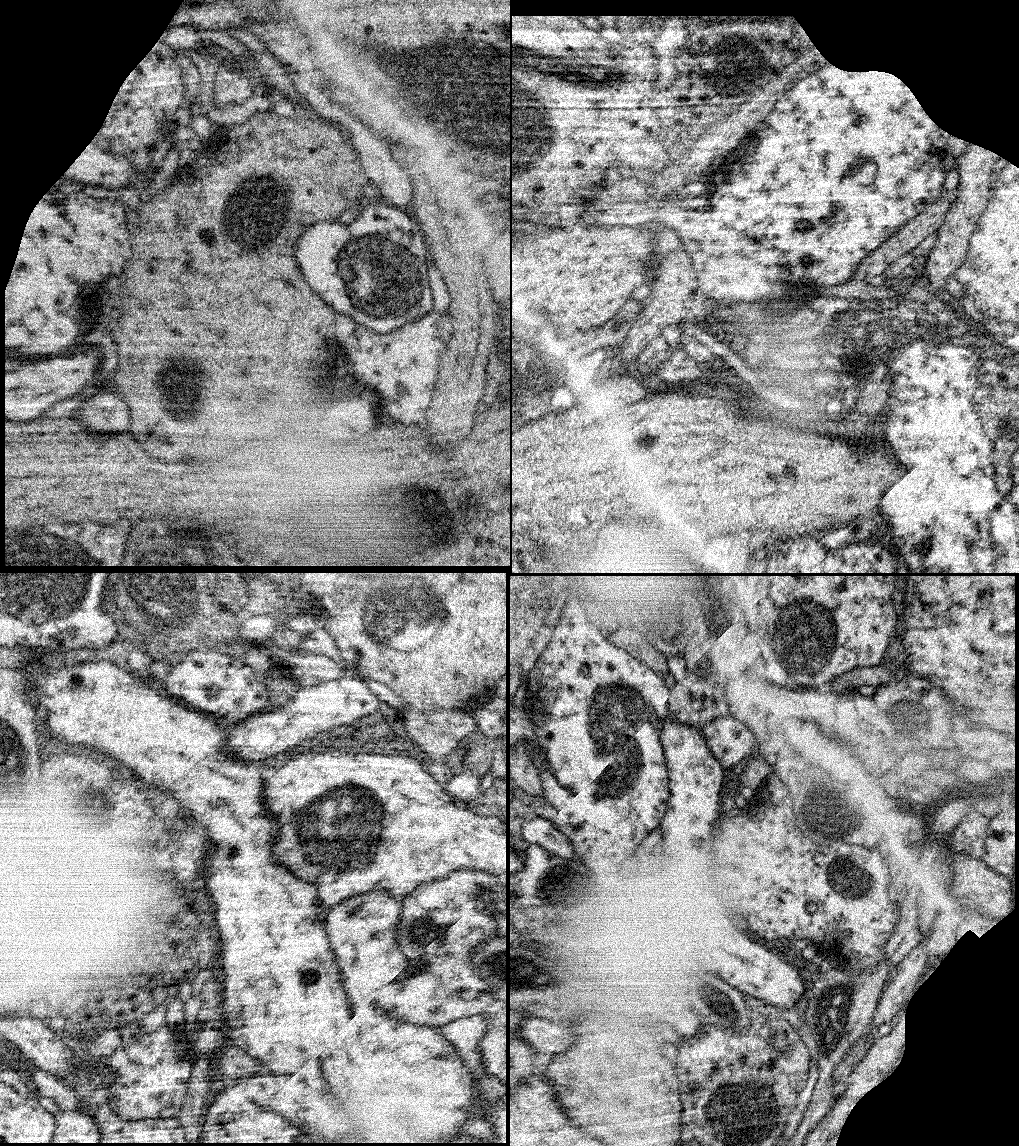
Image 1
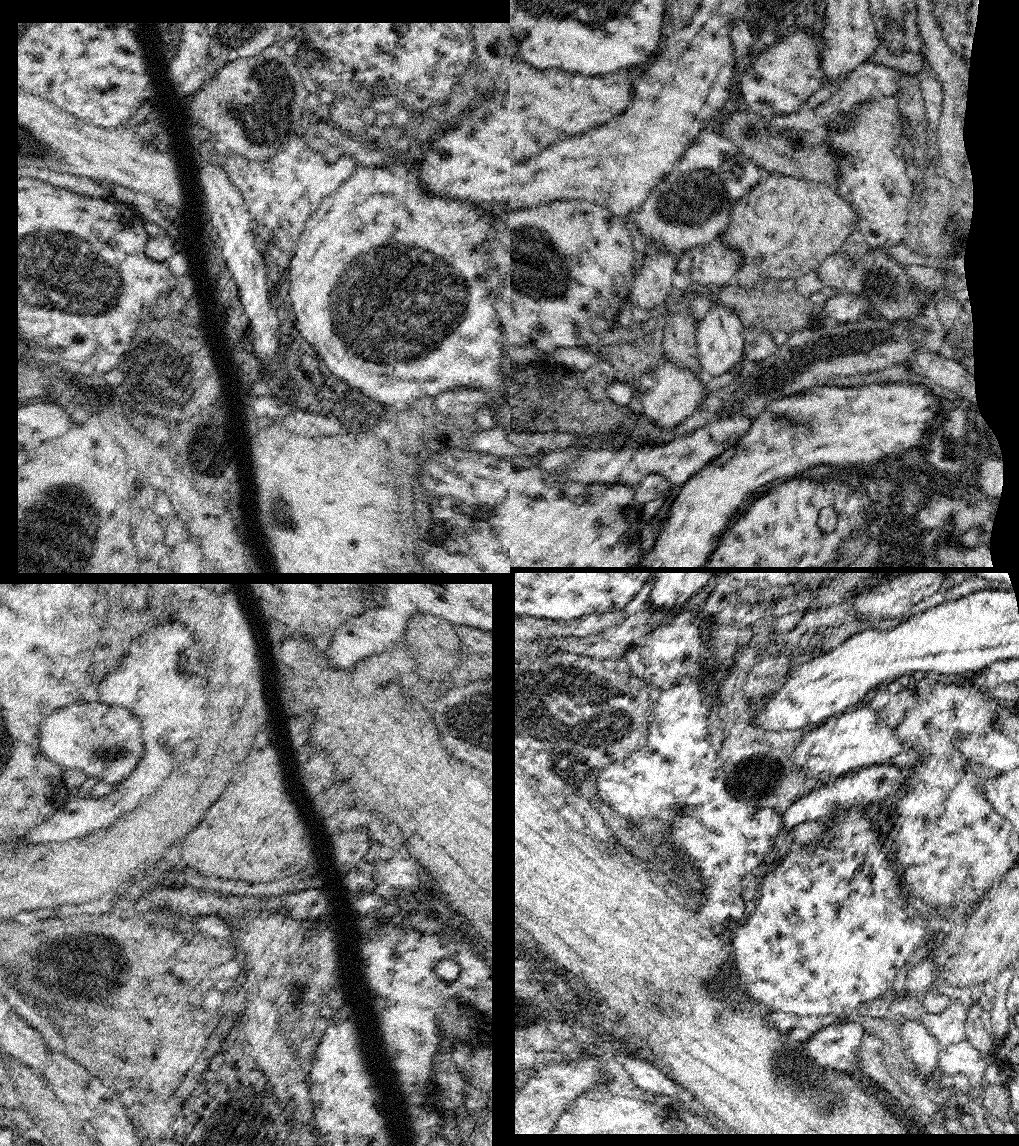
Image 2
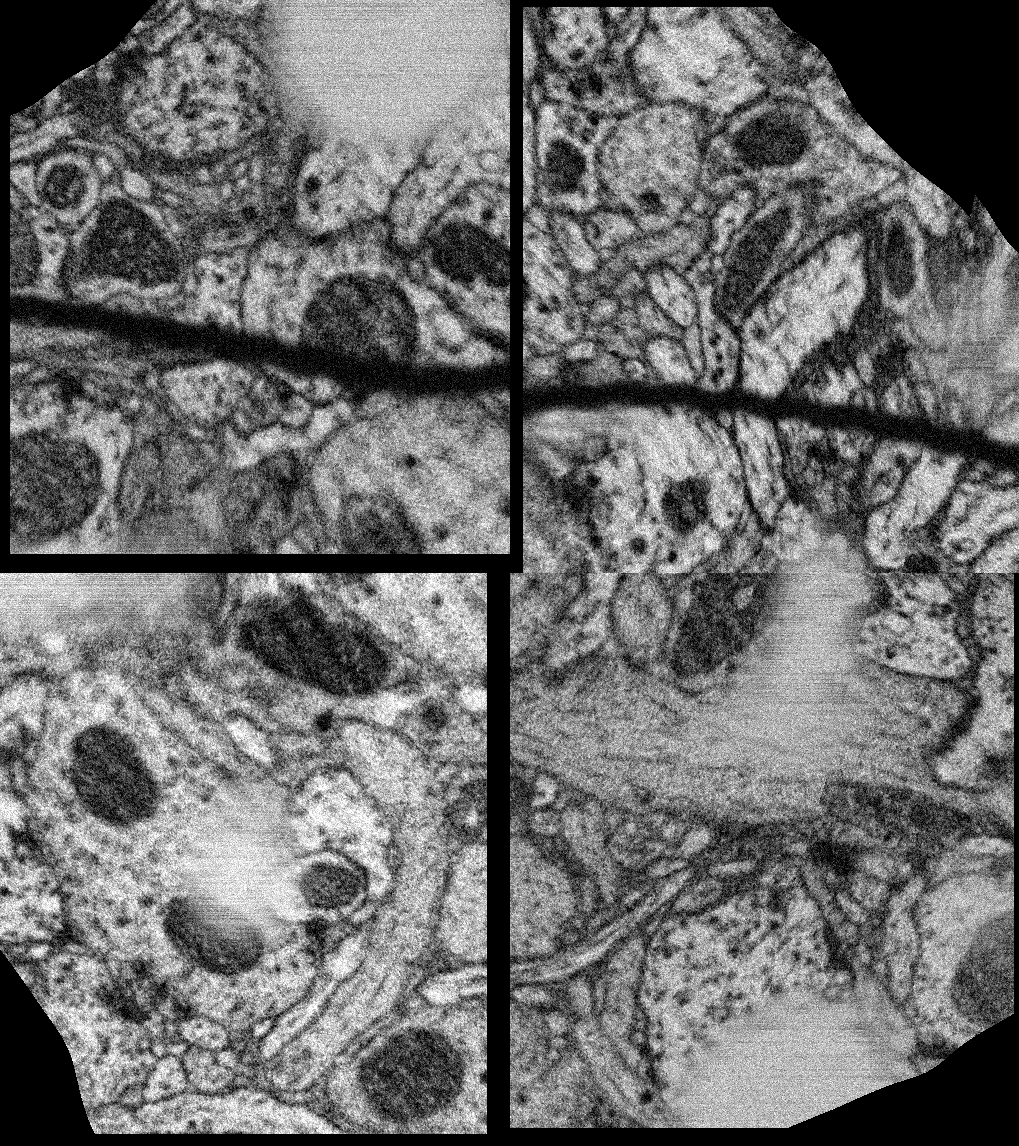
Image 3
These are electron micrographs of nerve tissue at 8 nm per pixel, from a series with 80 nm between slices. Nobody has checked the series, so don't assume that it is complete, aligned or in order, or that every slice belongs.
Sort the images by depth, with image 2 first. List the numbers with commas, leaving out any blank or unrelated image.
2, 3, 1

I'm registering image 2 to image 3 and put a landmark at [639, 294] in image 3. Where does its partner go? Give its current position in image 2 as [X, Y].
[683, 332]

